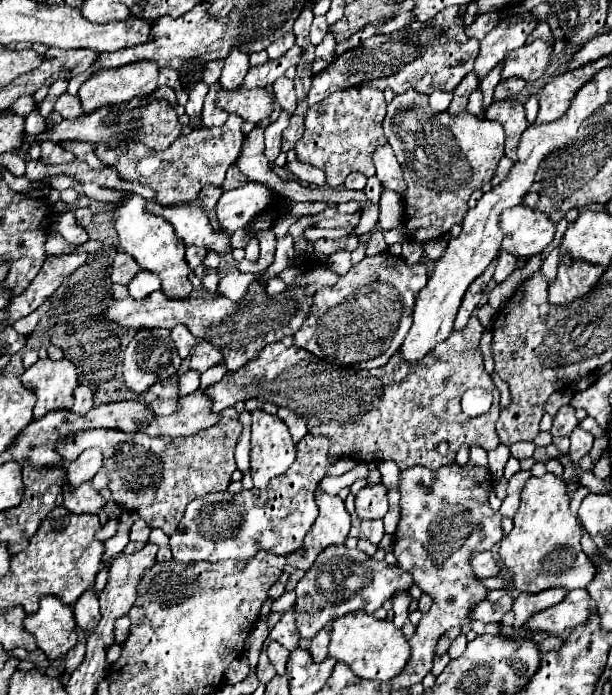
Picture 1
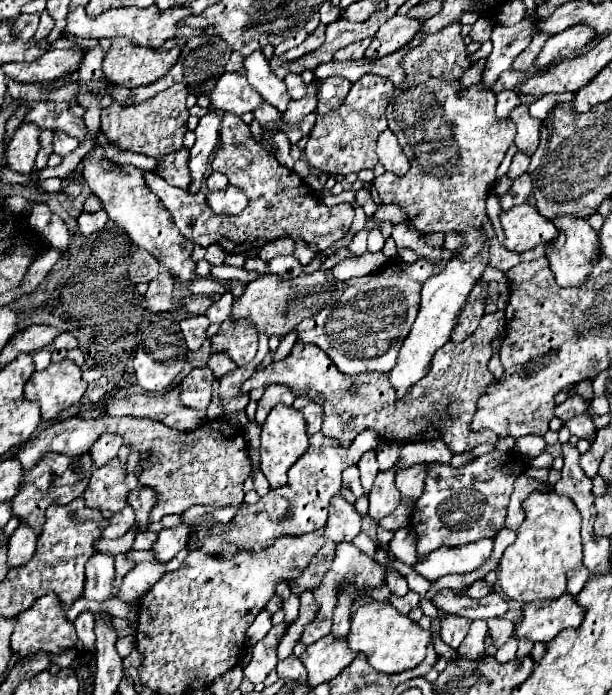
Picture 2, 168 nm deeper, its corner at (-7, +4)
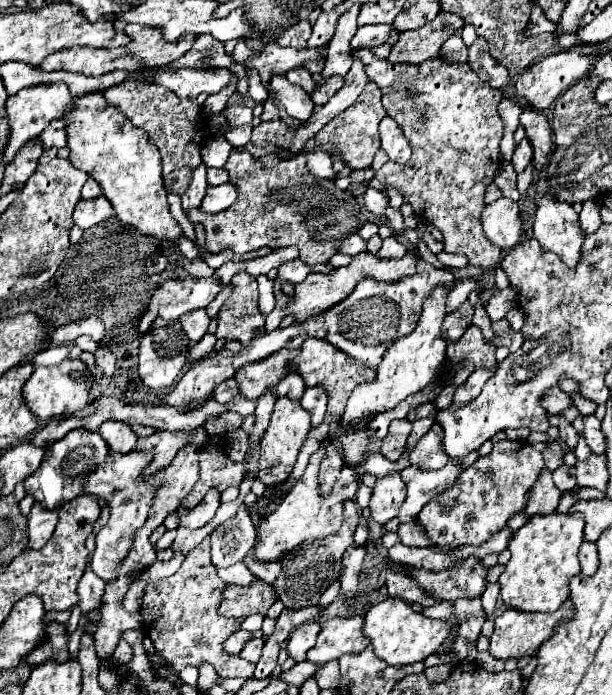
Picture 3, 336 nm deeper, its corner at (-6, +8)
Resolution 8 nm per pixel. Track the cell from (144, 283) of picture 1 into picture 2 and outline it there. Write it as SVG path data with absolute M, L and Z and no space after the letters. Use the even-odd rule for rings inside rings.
M160 272L158 278L148 282L146 290L146 302L152 312L166 312L172 308L178 308L178 302L174 300L174 278L168 272Z

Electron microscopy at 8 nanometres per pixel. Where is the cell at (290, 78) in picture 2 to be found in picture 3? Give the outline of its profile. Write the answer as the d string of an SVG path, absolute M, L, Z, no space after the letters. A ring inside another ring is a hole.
M299 66L299 68L295 68L295 70L289 70L285 76L287 76L287 80L289 80L289 82L295 82L295 84L303 86L309 94L311 94L311 92L313 92L313 88L315 88L315 80L313 80L313 76L311 76L305 68L301 68L301 66Z

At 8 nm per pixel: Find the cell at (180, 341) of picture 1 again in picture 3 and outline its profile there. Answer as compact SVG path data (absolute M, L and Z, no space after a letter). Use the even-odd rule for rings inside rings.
M193 310L193 312L187 312L179 318L185 334L189 336L189 340L193 342L199 342L199 338L203 338L203 334L207 332L207 326L211 322L211 318L207 316L205 310Z

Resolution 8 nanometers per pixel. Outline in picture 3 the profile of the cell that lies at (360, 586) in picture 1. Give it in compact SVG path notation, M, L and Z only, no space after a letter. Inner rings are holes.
M317 622L303 624L303 626L295 628L293 634L287 640L287 654L289 654L289 658L293 658L295 662L307 660L307 650L315 646L319 630L321 630L321 626Z

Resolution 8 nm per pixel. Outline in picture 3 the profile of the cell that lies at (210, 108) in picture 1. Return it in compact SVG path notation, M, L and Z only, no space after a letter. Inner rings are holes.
M233 150L225 170L237 172L235 204L219 214L203 214L203 210L191 210L189 214L189 218L203 222L207 232L205 246L213 254L223 248L243 254L265 246L271 250L297 246L301 260L315 266L335 256L343 240L361 228L361 208L355 196L347 190L339 190L331 180L315 178L307 168L303 152L293 158L281 158L277 154L253 158L245 150Z

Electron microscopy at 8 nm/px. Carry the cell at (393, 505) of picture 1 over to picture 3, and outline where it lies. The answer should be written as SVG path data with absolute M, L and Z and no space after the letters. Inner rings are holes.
M435 422L431 430L417 442L417 446L411 452L411 464L423 468L423 470L437 470L439 466L447 464L447 456L441 450L443 440L443 426Z

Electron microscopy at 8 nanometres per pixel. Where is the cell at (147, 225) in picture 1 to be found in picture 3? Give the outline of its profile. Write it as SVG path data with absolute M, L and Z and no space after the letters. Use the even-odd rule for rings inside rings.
M103 92L79 96L75 106L65 110L63 120L67 124L67 146L71 150L67 160L101 184L117 218L147 236L165 240L171 246L177 244L183 230L169 212L167 192L161 180L161 156L149 142L149 136L137 130L121 110L111 106L103 98Z

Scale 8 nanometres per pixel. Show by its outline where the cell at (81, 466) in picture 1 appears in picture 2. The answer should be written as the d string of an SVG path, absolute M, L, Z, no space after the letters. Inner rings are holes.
M102 434L98 438L98 442L94 442L94 446L90 448L90 456L92 456L94 466L98 468L98 466L114 460L120 446L122 446L122 438L118 434Z

